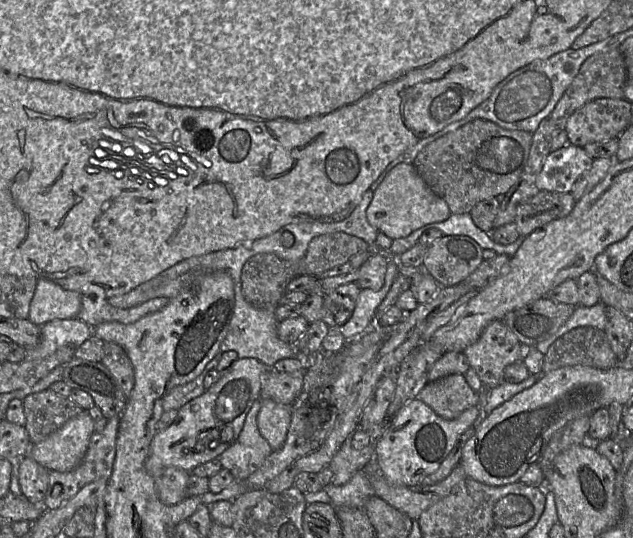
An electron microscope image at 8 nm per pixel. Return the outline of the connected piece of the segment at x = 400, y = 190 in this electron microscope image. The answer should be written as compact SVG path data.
M400 163L375 190L366 215L371 226L394 240L407 237L425 225L445 221L451 212L447 203L424 182L413 164Z

